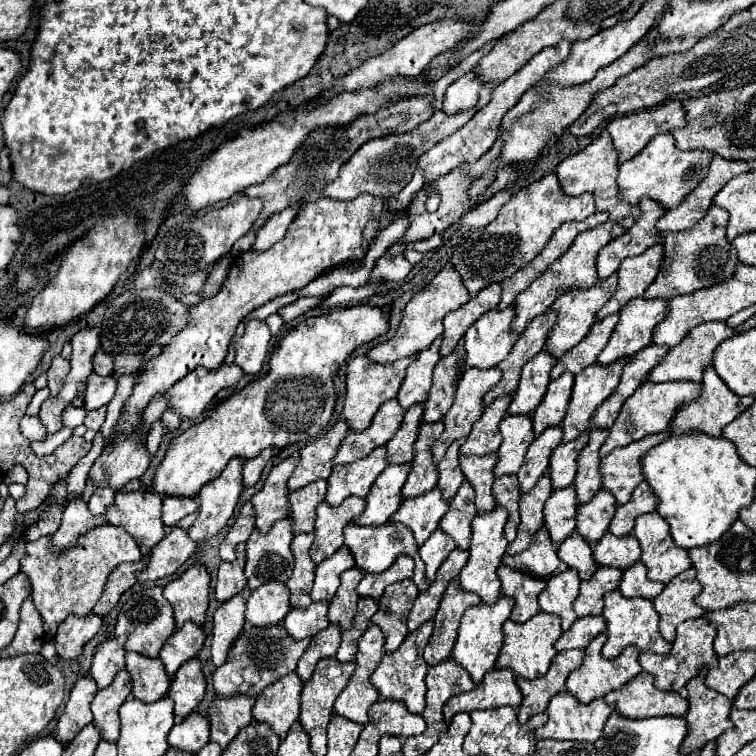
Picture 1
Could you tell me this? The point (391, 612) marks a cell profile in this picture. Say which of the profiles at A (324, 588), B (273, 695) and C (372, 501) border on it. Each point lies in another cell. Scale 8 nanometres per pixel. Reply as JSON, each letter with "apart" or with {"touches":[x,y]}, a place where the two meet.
{"A":"apart","B":"apart","C":"apart"}

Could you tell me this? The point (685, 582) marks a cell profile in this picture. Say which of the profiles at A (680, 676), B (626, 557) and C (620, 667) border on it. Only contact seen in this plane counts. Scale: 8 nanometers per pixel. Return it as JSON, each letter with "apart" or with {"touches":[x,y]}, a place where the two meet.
{"A":{"touches":[680,623]},"B":"apart","C":"apart"}

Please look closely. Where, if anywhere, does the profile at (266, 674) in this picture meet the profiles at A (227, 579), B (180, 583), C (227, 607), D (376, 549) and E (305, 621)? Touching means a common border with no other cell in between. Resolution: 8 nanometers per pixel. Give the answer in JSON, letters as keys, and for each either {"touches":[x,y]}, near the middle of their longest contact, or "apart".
{"A":"apart","B":"apart","C":{"touches":[231,647]},"D":"apart","E":{"touches":[290,636]}}

